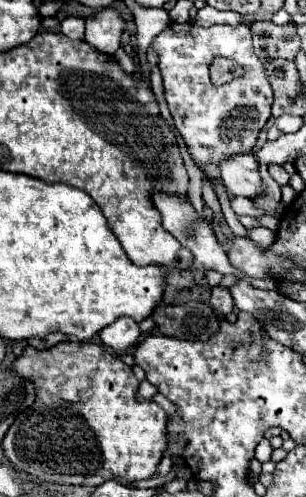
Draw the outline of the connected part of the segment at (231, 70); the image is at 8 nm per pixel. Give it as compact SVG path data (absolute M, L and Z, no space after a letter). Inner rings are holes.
M216 57L214 63L210 65L210 77L212 77L214 85L223 85L242 74L243 68L235 61L227 58Z

